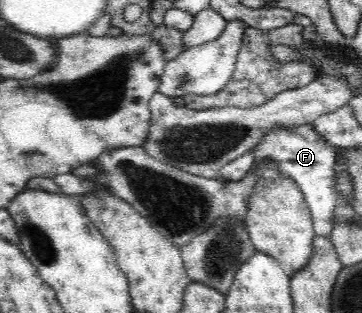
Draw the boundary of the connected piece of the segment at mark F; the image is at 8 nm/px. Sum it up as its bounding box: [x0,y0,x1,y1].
[255,124,343,237]

